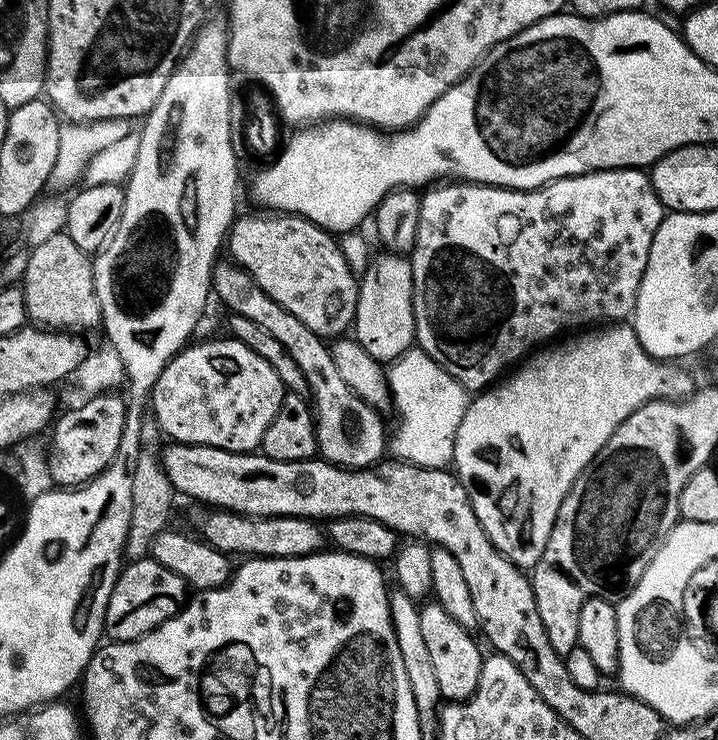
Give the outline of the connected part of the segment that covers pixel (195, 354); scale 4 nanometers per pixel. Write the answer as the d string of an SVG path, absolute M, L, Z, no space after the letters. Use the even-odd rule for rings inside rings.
M204 338L181 348L168 365L158 374L150 397L150 412L156 415L160 428L172 442L182 444L205 444L231 452L256 452L266 434L266 426L274 420L278 406L285 394L285 386L278 374L254 350L247 348L241 340L227 338Z

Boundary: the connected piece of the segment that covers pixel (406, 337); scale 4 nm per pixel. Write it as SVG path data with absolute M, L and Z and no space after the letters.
M380 250L363 269L360 293L356 296L356 332L354 338L375 360L391 362L413 347L416 323L412 309L414 274L407 255Z

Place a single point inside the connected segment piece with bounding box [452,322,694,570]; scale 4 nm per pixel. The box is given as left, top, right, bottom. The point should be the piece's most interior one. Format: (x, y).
(520, 446)

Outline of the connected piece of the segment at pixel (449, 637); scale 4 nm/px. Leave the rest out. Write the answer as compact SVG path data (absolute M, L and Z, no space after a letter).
M437 602L427 604L419 609L420 629L434 667L441 699L451 703L463 703L477 688L483 651L480 652L475 640L470 636L472 634L469 629L454 620L441 605Z

